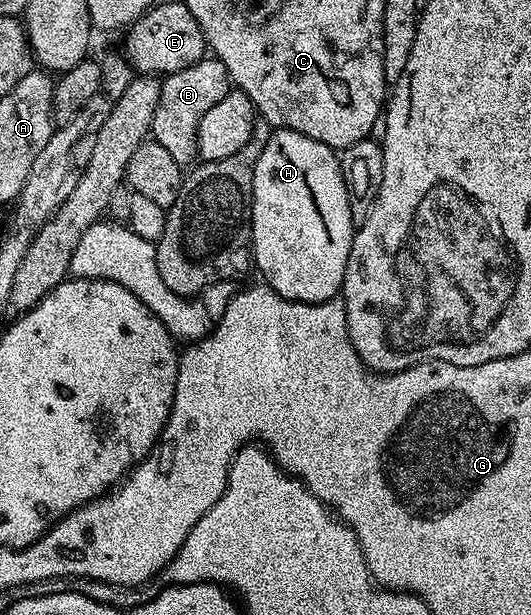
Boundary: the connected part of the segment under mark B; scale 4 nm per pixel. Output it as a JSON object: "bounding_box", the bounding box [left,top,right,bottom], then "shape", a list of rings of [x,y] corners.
{"bounding_box":[151,57,233,165],"shape":[[[204,57],[197,65],[189,65],[189,69],[181,69],[177,73],[166,76],[162,80],[161,101],[157,105],[157,113],[153,117],[151,135],[154,142],[159,143],[181,165],[197,155],[197,125],[201,125],[201,117],[221,101],[233,84],[227,75],[225,65],[214,57]]]}

